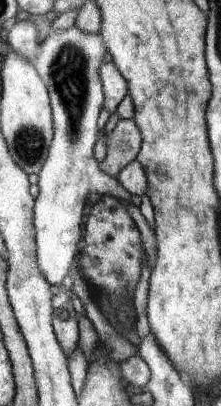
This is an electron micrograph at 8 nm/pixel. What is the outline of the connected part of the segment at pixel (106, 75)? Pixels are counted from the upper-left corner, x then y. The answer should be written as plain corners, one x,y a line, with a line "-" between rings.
111,61
102,65
99,71
102,89
104,89
104,105
100,112
100,131
104,130
104,125
108,121
108,117
116,112
120,101
128,95
128,85
122,77
122,73
118,71
118,67

